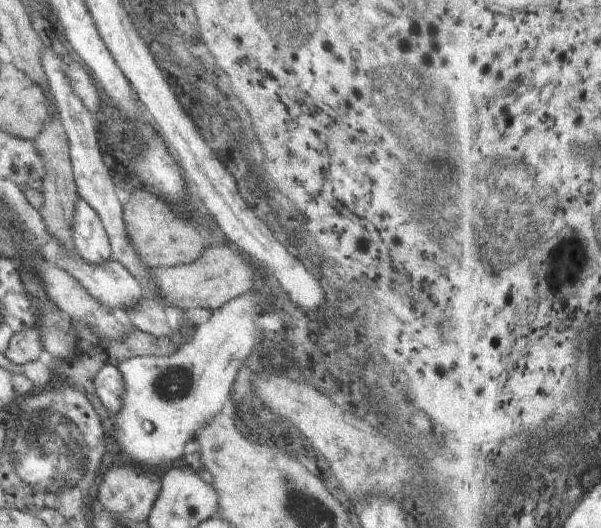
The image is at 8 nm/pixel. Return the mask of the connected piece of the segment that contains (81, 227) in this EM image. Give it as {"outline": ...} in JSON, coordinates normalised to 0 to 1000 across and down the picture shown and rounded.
{"outline":[[[131,369],[121,383],[121,398],[118,455],[126,479],[151,500],[175,500],[185,487],[185,466],[161,402]]]}

